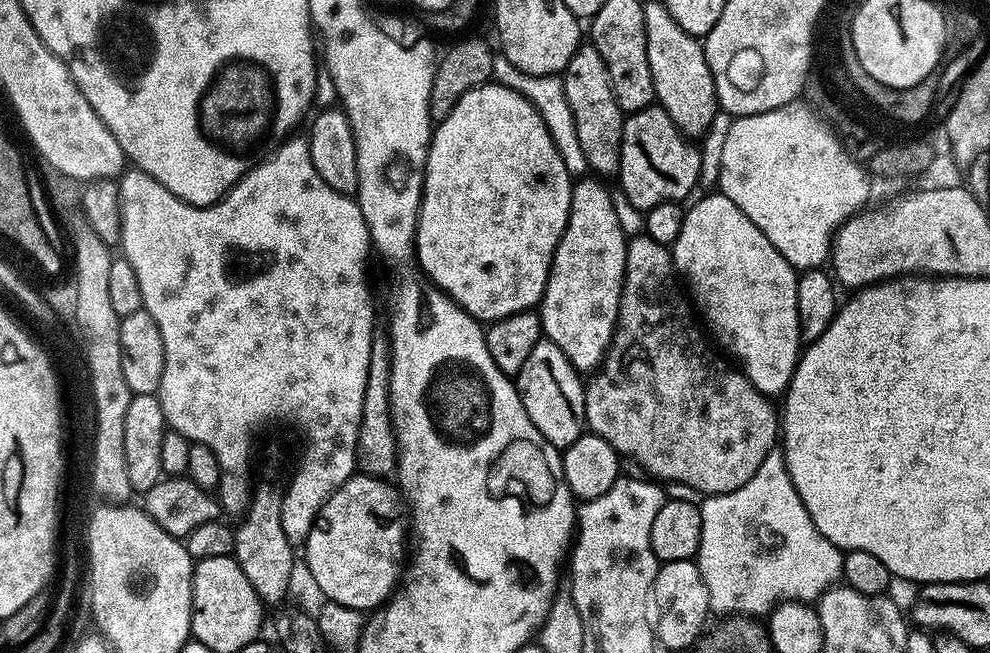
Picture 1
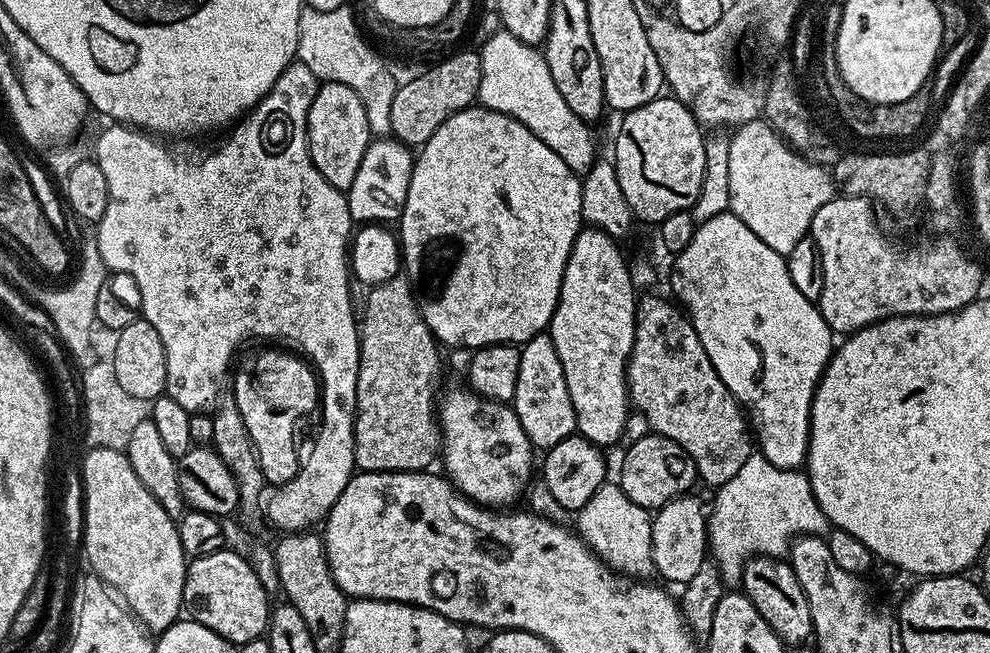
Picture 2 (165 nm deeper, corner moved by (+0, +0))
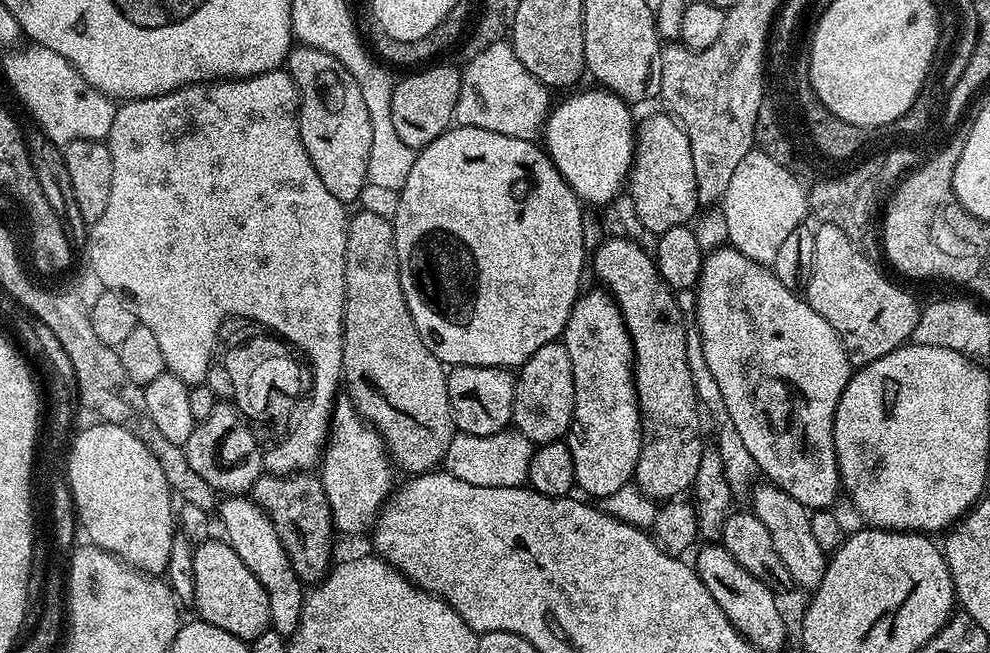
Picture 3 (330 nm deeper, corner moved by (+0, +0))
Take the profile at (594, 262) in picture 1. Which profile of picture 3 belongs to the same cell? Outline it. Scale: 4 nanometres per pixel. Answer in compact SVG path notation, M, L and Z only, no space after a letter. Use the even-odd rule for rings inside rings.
M595 286L585 291L572 307L570 318L564 327L562 342L570 354L570 366L574 370L574 414L575 427L580 427L584 440L567 441L570 454L574 458L576 488L584 491L588 498L603 498L622 490L634 477L638 462L641 431L639 398L636 397L636 382L633 376L633 348L631 335L627 330L623 314L615 298L603 287Z

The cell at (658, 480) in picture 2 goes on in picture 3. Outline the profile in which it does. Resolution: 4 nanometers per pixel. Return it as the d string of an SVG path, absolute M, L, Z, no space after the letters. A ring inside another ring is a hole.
M625 236L603 239L593 251L591 259L597 280L615 298L623 314L627 330L631 335L633 348L633 376L636 382L636 397L639 398L641 444L636 463L634 482L636 486L657 502L679 497L683 491L691 489L698 472L706 442L702 440L702 410L697 398L689 362L686 360L686 334L688 327L684 315L676 302L675 293L657 272L653 255L635 240Z

